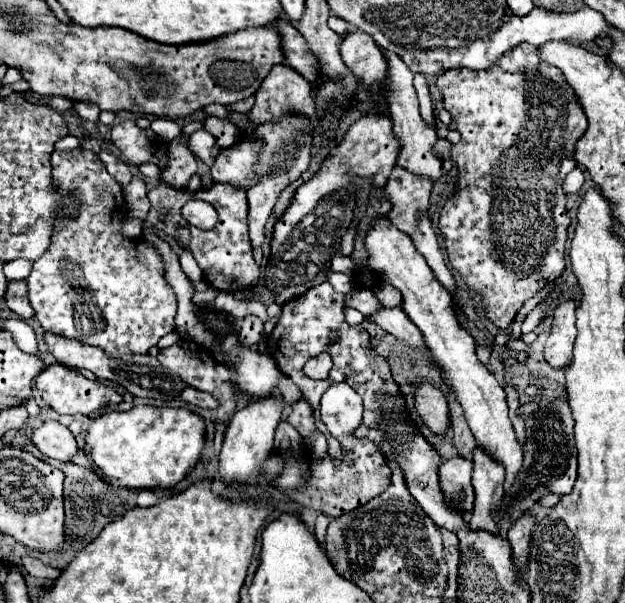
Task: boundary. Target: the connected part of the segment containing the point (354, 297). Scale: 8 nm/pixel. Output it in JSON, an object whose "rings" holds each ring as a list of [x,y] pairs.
{"rings":[[[354,288],[346,294],[346,300],[344,300],[346,308],[356,308],[360,310],[364,316],[372,314],[374,310],[378,310],[382,304],[378,302],[378,298],[372,294],[372,290],[364,290],[364,288]]]}

